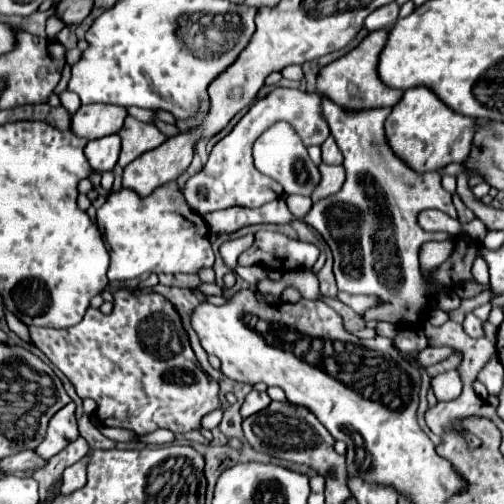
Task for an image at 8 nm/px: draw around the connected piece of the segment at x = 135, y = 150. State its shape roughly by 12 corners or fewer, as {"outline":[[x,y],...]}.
{"outline":[[126,117],[118,137],[118,165],[126,167],[140,153],[166,137],[152,123]]}

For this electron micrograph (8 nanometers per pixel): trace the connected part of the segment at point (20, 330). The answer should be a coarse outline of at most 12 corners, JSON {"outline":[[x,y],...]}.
{"outline":[[6,315],[8,327],[22,337],[30,341],[28,327],[16,317]]}

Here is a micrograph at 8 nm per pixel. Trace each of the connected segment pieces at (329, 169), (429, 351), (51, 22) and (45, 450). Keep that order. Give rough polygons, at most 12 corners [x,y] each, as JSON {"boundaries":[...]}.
{"boundaries":[[[322,163],[322,185],[313,203],[340,191],[346,181],[342,165]],[[427,346],[417,353],[424,367],[443,361],[457,350],[447,346]],[[51,15],[46,22],[49,40],[58,42],[56,35],[65,26],[64,22]],[[74,403],[50,419],[36,453],[50,459],[76,439]]]}

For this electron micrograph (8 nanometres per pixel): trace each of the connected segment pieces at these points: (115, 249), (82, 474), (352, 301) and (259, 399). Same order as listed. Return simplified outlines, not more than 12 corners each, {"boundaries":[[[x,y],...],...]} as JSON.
{"boundaries":[[[176,181],[108,195],[110,281],[212,267]],[[88,453],[64,471],[60,491],[72,493],[86,483]],[[338,293],[338,299],[364,315],[380,301],[372,295]],[[250,391],[240,407],[246,419],[266,409],[270,397],[266,393]]]}

